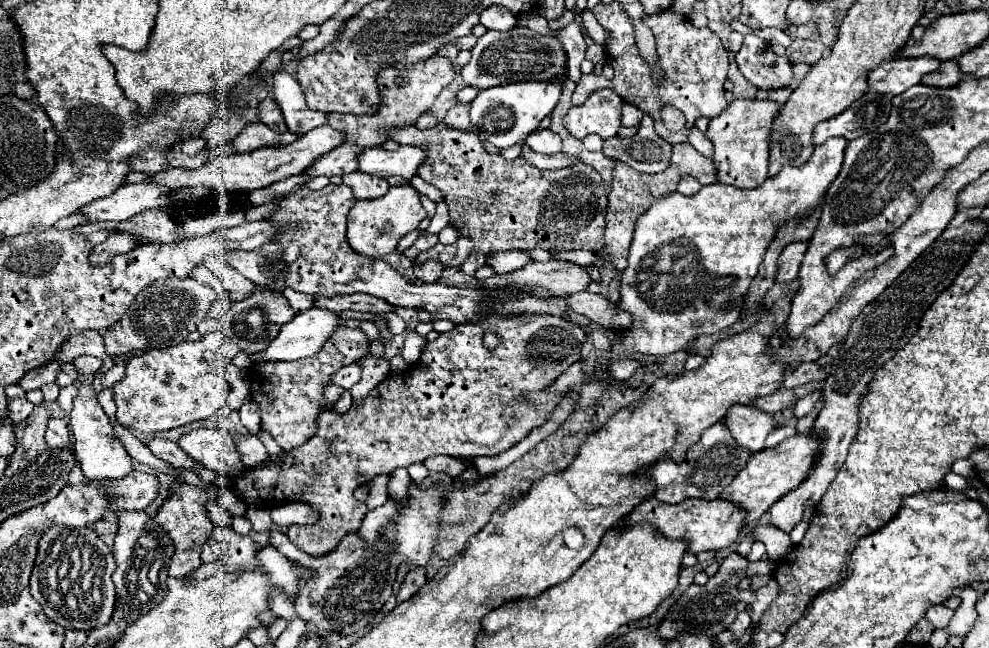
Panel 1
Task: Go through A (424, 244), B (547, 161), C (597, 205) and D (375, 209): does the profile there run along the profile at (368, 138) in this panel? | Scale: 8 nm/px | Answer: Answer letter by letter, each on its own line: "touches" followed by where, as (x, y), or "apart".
A: apart
B: apart
C: touches (396, 127)
D: apart

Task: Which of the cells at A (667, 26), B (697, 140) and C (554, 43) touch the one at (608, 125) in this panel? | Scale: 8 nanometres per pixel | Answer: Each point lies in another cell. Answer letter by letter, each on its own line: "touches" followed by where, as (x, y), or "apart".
A: touches (598, 90)
B: apart
C: apart

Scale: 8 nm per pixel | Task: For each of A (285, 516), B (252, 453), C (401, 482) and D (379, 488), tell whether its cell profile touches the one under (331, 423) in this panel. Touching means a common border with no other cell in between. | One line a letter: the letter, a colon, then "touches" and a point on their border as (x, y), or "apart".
A: touches (308, 524)
B: touches (257, 466)
C: touches (396, 468)
D: touches (376, 476)

